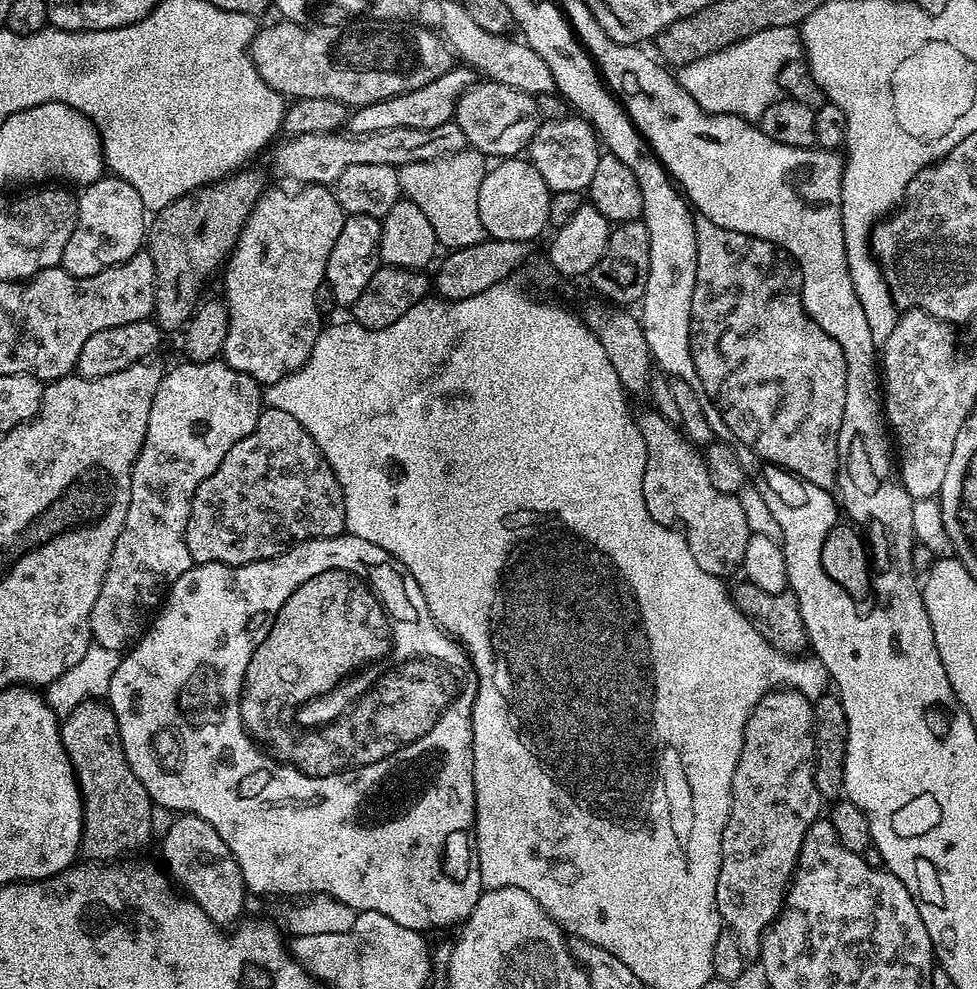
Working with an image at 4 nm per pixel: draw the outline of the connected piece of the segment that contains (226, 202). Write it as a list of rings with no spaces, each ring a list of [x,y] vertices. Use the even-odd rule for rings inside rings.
[[[237,170],[222,180],[205,184],[194,192],[188,192],[182,198],[170,202],[160,212],[155,213],[153,222],[146,232],[146,251],[150,258],[154,258],[154,274],[156,275],[156,310],[155,323],[159,324],[165,333],[183,329],[191,320],[196,305],[205,295],[204,283],[217,272],[218,269],[232,255],[240,232],[246,226],[258,198],[266,191],[264,176],[260,172],[244,172]]]

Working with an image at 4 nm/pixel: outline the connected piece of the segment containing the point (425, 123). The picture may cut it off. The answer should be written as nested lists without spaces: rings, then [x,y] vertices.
[[[454,66],[446,74],[442,74],[442,78],[434,78],[434,82],[418,86],[418,90],[403,92],[382,102],[355,109],[346,121],[347,131],[353,136],[365,136],[378,130],[396,130],[398,126],[416,130],[430,130],[430,126],[442,126],[453,119],[459,99],[477,80],[478,73],[475,68]]]

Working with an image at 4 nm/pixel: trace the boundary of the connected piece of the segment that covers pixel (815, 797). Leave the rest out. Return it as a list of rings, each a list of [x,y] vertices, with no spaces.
[[[777,688],[767,692],[754,706],[746,722],[742,754],[738,754],[738,766],[734,766],[732,805],[726,826],[722,830],[722,862],[716,901],[723,927],[734,934],[738,950],[746,958],[760,954],[764,932],[784,909],[784,896],[802,850],[806,830],[821,815],[822,797],[815,785],[815,710],[813,701],[795,688]]]

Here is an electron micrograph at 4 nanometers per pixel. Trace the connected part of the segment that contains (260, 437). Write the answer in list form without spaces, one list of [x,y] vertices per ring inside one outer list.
[[[265,407],[261,411],[254,430],[250,430],[250,434],[246,434],[246,438],[242,438],[242,442],[234,442],[234,446],[230,446],[230,451],[226,453],[226,458],[222,458],[218,470],[214,470],[214,474],[210,474],[210,478],[206,478],[198,486],[186,522],[186,550],[190,550],[193,564],[208,564],[213,560],[219,564],[242,566],[259,560],[270,560],[273,556],[278,556],[281,552],[291,548],[293,544],[301,544],[304,540],[321,540],[331,536],[342,536],[345,535],[345,532],[346,502],[342,494],[342,486],[338,482],[334,470],[330,470],[330,462],[326,462],[322,450],[318,450],[314,438],[310,438],[310,434],[306,434],[306,430],[302,430],[302,422],[298,422],[298,418],[294,418],[294,414],[286,414],[286,410]]]

